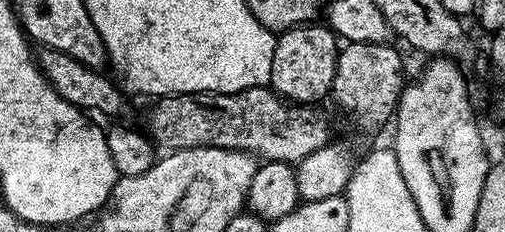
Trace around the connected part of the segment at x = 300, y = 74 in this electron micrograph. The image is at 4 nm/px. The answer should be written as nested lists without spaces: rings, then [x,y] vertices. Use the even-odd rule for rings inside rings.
[[[306,24],[284,31],[277,38],[275,56],[271,60],[269,86],[282,98],[293,104],[317,104],[321,97],[333,88],[333,77],[337,67],[339,39],[328,25]]]

